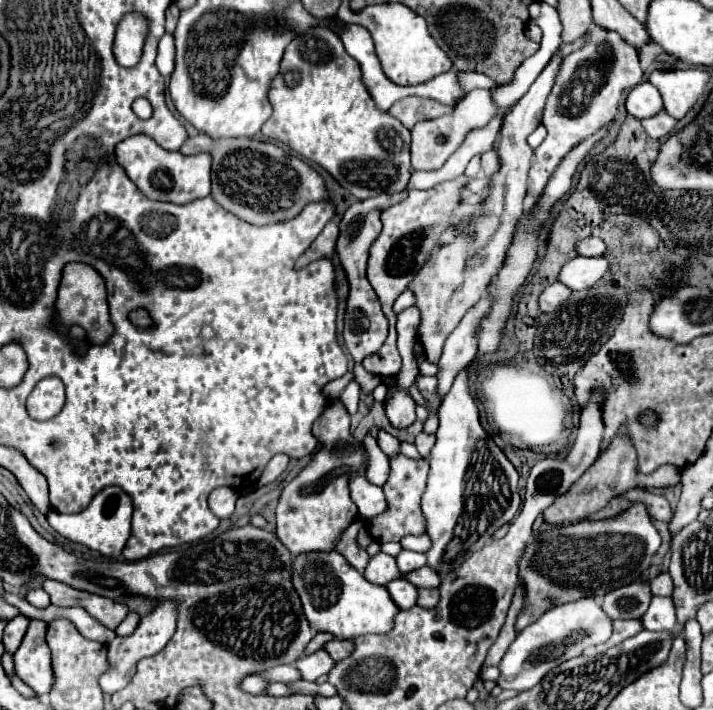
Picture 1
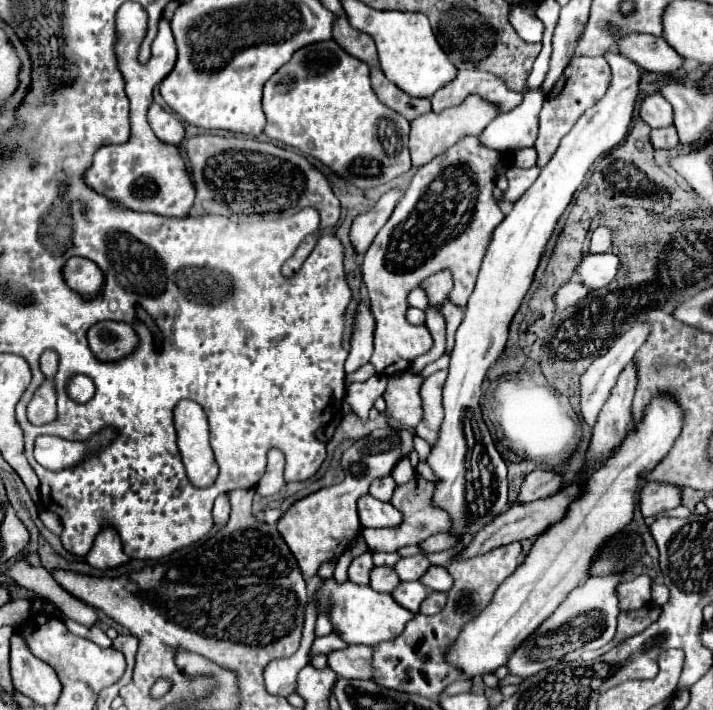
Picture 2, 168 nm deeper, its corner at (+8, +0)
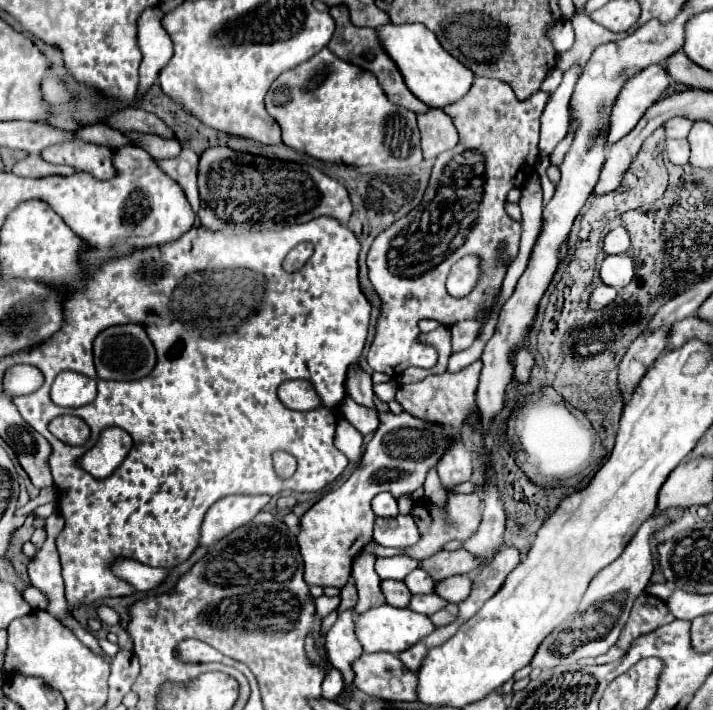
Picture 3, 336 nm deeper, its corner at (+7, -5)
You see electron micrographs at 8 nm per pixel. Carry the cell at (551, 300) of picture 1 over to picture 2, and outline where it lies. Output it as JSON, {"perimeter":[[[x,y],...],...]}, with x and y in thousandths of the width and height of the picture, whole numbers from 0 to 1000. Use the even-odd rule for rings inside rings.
{"perimeter":[[[798,396],[795,401],[790,401],[778,415],[776,415],[776,427],[781,435],[792,435],[806,430],[812,421],[818,421],[826,413],[826,407],[820,401],[812,401],[809,396]]]}

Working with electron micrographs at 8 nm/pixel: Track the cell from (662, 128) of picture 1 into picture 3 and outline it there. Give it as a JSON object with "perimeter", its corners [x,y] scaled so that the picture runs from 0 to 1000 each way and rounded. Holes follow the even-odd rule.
{"perimeter":[[[934,197],[934,214],[942,231],[965,231],[968,225],[965,197]]]}

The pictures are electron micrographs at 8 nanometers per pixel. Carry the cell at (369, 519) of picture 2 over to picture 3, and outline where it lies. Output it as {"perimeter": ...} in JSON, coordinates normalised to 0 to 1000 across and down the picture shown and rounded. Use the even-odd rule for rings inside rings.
{"perimeter":[[[578,727],[527,730],[525,761],[541,772],[575,772],[589,761],[589,749]]]}

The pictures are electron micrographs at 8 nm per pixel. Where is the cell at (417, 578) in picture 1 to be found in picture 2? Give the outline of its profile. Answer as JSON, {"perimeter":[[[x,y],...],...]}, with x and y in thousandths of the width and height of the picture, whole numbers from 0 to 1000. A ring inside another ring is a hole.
{"perimeter":[[[604,799],[599,801],[599,807],[588,815],[593,824],[599,824],[599,830],[604,832],[627,832],[633,830],[633,810],[627,807],[624,799]]]}

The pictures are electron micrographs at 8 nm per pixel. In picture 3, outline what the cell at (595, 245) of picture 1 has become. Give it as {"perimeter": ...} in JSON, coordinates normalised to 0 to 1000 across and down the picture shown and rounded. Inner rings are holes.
{"perimeter":[[[864,318],[847,335],[847,355],[850,358],[875,358],[884,349],[884,332],[875,318]]]}

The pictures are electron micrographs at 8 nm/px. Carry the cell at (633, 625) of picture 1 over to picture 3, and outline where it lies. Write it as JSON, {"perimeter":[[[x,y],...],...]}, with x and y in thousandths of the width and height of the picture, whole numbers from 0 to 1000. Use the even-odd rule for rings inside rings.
{"perimeter":[[[898,837],[898,842],[892,845],[889,856],[886,856],[886,865],[878,876],[878,882],[872,885],[872,893],[867,899],[867,904],[847,921],[842,924],[839,930],[833,930],[836,935],[850,935],[850,932],[864,932],[867,927],[872,927],[884,907],[898,899],[900,893],[909,893],[931,879],[940,879],[945,873],[942,862],[937,859],[934,848],[926,845],[926,842],[917,842],[912,837]]]}

